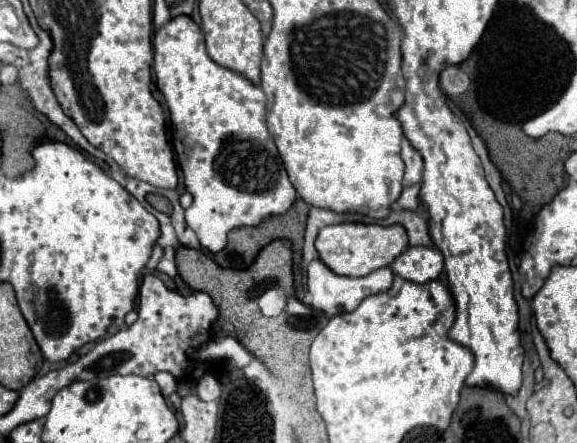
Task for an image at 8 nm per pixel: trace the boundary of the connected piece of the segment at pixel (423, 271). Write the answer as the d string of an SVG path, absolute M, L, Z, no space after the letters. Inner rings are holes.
M410 246L390 264L390 268L404 280L426 284L440 276L440 272L444 270L444 258L436 248Z

